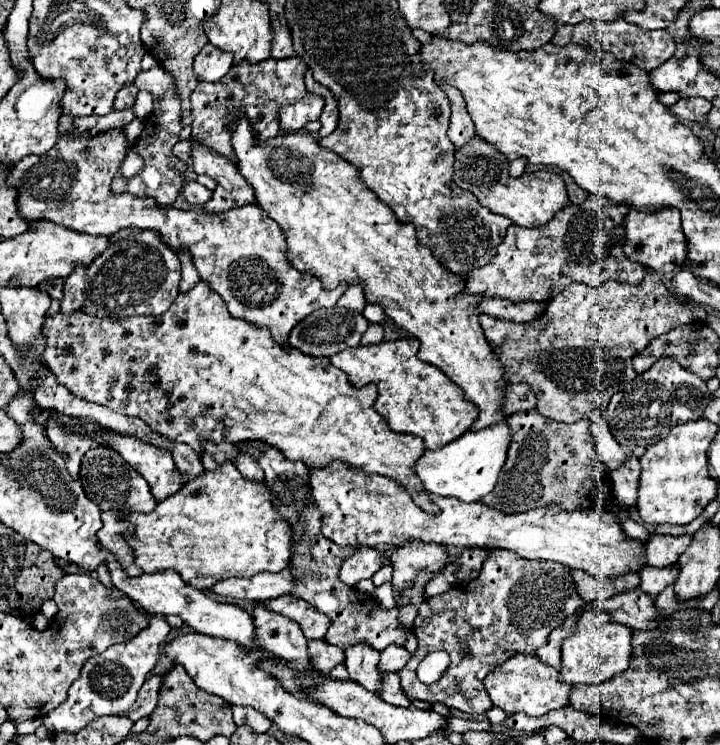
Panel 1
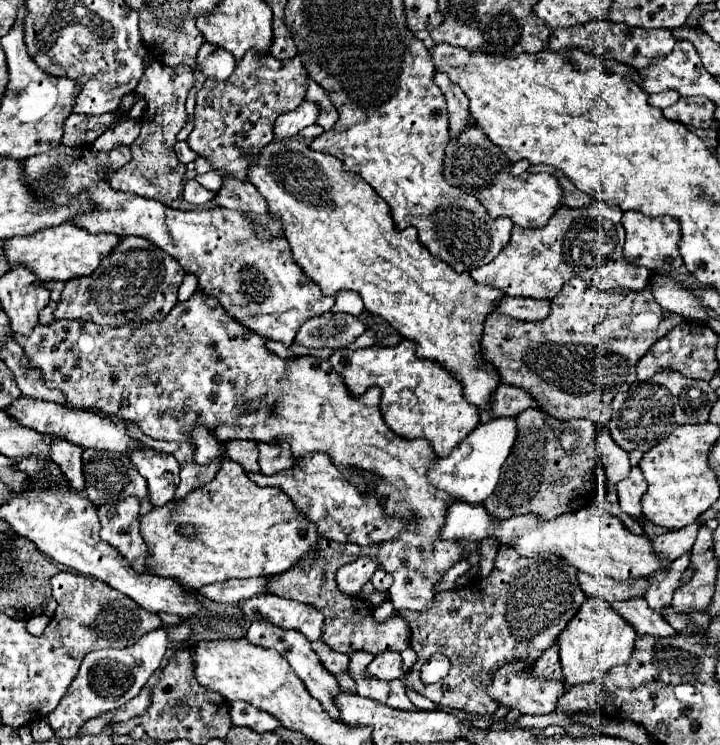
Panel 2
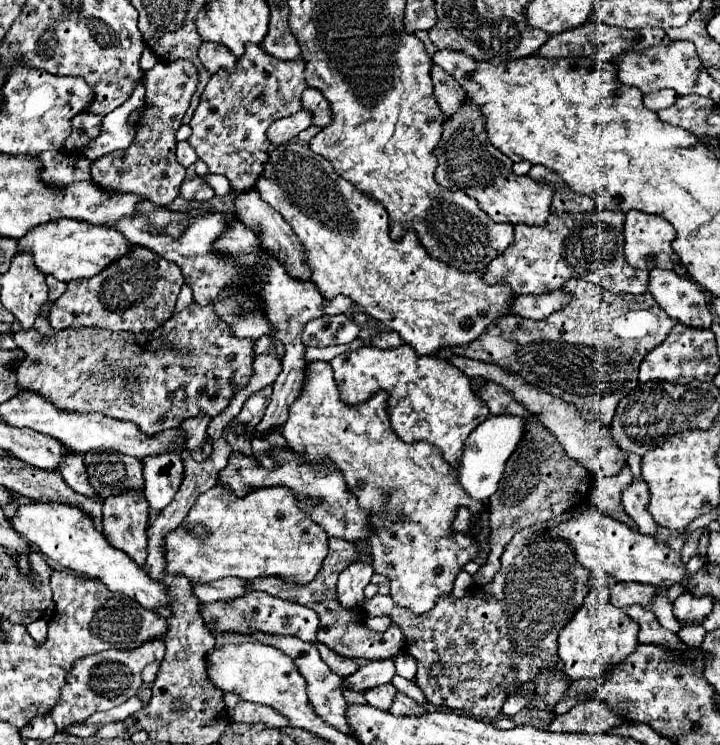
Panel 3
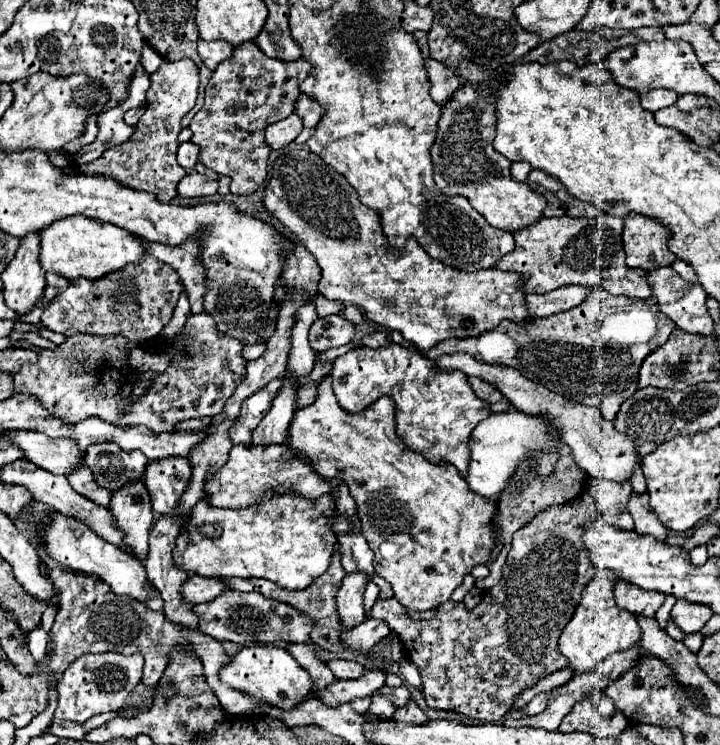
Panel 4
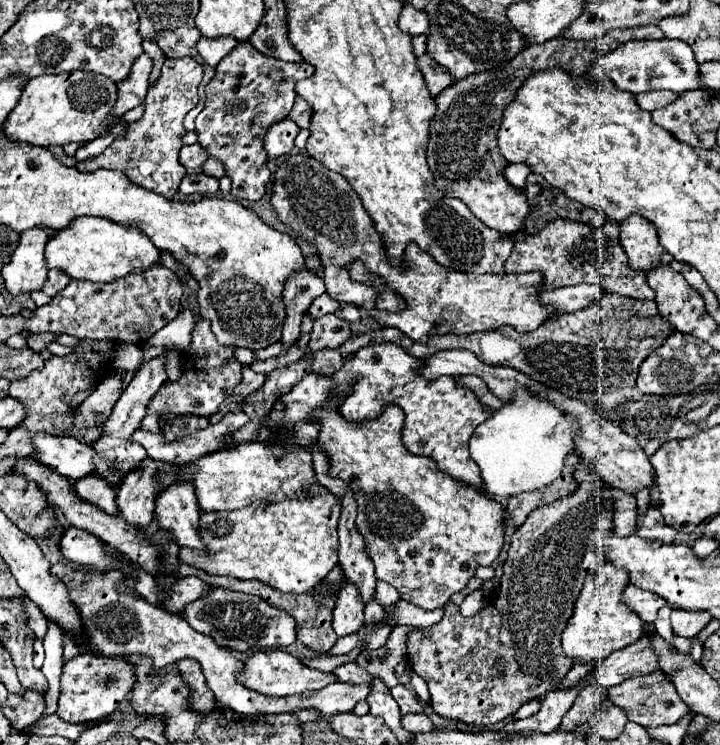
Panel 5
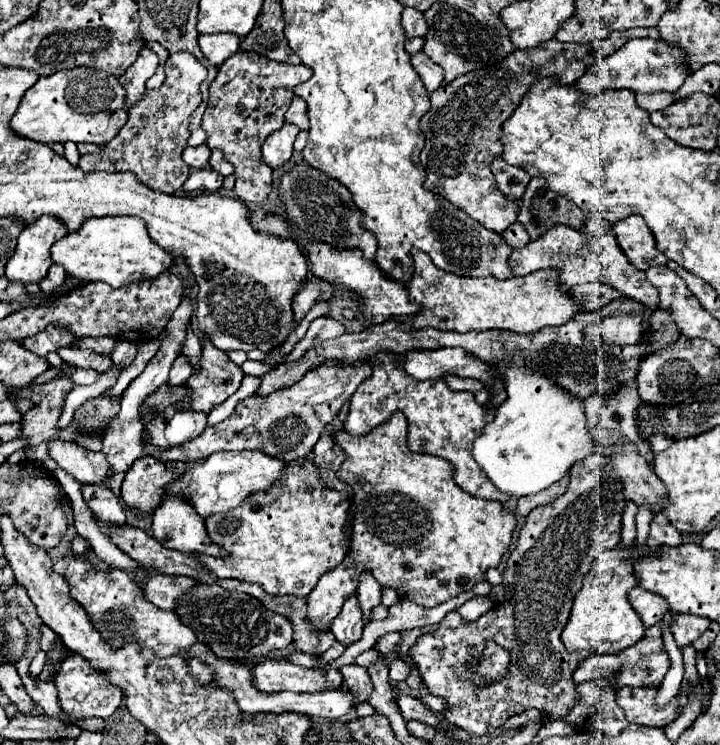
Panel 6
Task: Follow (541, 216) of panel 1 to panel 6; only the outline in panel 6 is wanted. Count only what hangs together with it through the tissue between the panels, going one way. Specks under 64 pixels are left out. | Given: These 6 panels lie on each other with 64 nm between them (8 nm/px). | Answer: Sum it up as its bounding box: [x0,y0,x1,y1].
[420,28,660,234]

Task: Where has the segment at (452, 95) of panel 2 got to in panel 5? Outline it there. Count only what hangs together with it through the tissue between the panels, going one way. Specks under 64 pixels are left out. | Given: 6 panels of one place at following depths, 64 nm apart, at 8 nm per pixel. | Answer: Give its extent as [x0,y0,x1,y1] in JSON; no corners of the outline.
[418,54,456,98]

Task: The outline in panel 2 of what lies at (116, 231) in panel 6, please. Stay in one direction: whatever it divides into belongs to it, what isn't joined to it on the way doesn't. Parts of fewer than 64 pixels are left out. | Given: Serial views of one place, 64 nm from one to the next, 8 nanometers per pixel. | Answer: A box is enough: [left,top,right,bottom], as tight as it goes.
[2,222,120,284]

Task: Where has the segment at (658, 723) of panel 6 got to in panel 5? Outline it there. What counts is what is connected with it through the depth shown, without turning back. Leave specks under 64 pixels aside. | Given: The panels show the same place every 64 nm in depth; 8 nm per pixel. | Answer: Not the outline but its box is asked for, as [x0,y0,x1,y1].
[608,670,692,726]

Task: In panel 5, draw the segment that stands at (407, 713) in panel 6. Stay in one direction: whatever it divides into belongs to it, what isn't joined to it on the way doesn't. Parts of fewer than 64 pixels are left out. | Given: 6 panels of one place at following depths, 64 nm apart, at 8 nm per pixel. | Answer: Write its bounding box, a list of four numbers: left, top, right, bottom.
[390,684,422,712]

